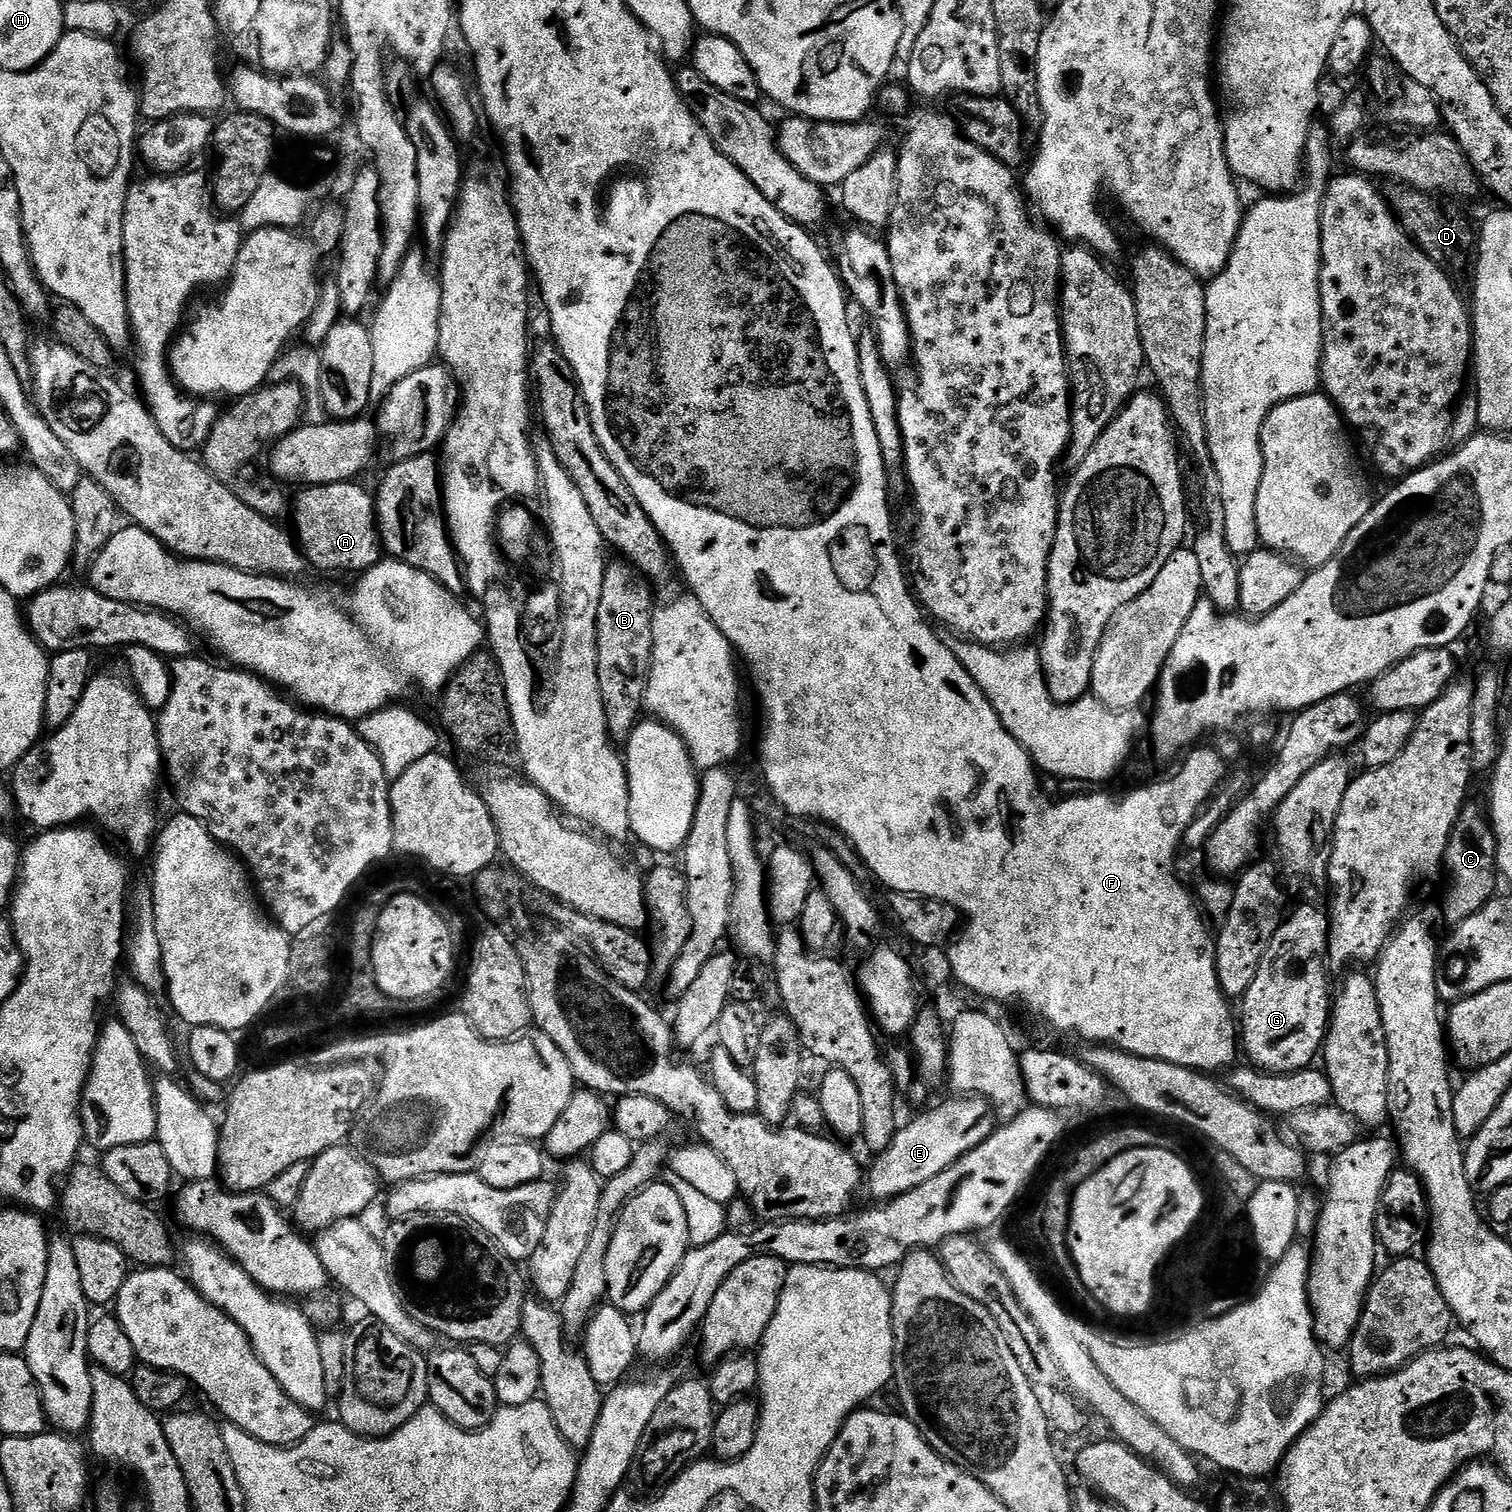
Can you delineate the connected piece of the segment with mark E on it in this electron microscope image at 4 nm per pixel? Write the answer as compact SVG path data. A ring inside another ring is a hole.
M957 1095L956 1100L948 1100L937 1108L921 1114L917 1120L897 1131L895 1138L884 1152L875 1157L872 1169L866 1172L866 1188L873 1201L887 1202L893 1196L901 1196L930 1178L938 1178L958 1158L974 1150L994 1131L994 1109L982 1096Z

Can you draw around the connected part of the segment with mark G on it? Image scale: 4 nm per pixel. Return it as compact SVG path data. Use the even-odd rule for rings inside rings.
M1300 904L1296 909L1289 911L1283 917L1278 926L1278 930L1274 934L1274 938L1270 938L1270 946L1266 946L1266 954L1262 954L1262 962L1258 966L1258 974L1254 974L1254 982L1250 982L1250 990L1246 990L1246 994L1242 997L1244 1004L1244 1017L1239 1017L1238 1032L1242 1037L1242 1048L1248 1051L1248 1056L1253 1065L1259 1068L1261 1072L1301 1072L1303 1068L1313 1067L1316 1055L1320 1052L1320 1047L1324 1044L1324 1064L1323 1071L1326 1073L1330 1086L1332 1087L1332 1100L1335 1107L1341 1108L1343 1112L1348 1114L1350 1118L1365 1129L1376 1128L1380 1123L1388 1120L1388 1051L1386 1050L1386 1030L1382 1026L1382 1014L1378 1006L1378 998L1376 997L1376 985L1373 977L1368 976L1367 971L1352 970L1348 977L1340 984L1340 989L1336 992L1336 1001L1332 1004L1332 1021L1328 1024L1328 913L1322 907L1315 908L1312 904Z

